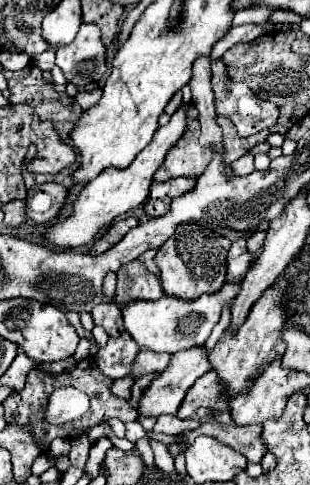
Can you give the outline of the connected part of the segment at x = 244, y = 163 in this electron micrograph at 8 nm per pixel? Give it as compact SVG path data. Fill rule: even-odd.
M251 154L241 156L239 160L235 160L235 162L231 164L231 170L233 170L233 174L249 174L249 172L253 172L253 170L255 170L255 168L253 168L253 156L251 156Z

